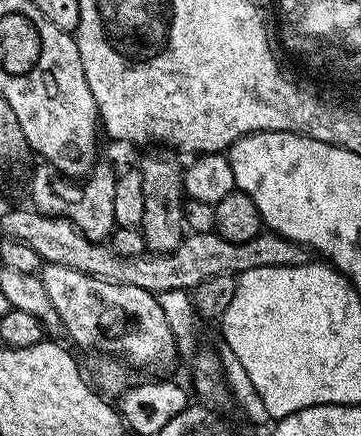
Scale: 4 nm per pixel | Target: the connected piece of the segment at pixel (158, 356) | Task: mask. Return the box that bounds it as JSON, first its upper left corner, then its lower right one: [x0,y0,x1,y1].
[40,264,180,369]

